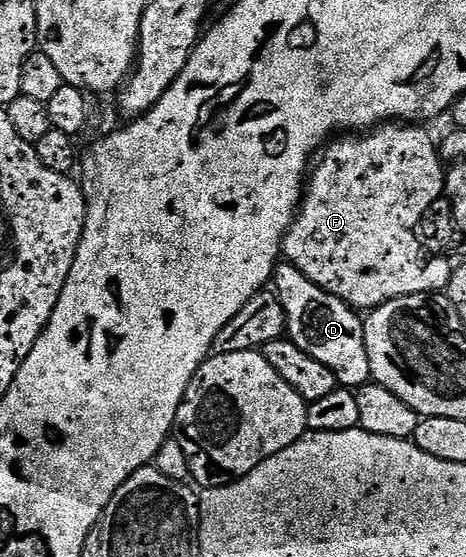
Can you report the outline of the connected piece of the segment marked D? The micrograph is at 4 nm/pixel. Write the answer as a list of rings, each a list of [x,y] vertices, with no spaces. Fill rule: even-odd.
[[[287,260],[277,265],[274,278],[274,286],[277,286],[275,289],[282,295],[284,309],[289,315],[296,314],[299,310],[304,314],[312,314],[304,326],[302,339],[308,354],[314,356],[318,364],[326,364],[326,368],[334,372],[341,387],[359,388],[369,385],[372,382],[372,369],[364,335],[365,319],[338,296],[318,288],[318,284],[311,282],[299,268]]]

